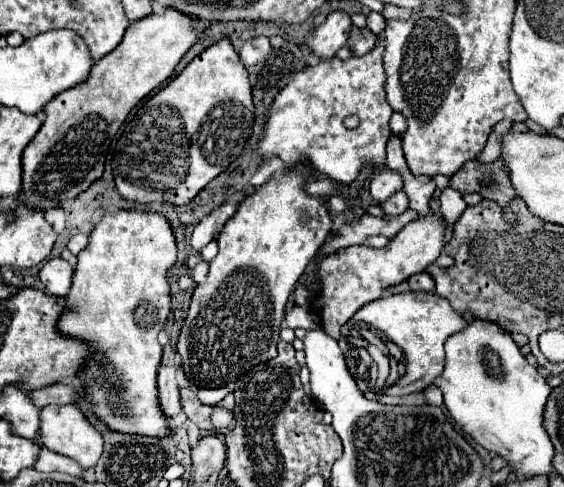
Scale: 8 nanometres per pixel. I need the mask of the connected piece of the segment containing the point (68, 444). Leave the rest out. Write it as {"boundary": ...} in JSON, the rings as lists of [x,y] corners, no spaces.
{"boundary":[[[74,404],[44,406],[40,410],[40,438],[42,438],[42,446],[46,446],[48,450],[52,450],[56,454],[76,460],[84,470],[94,468],[102,454],[100,432],[84,418],[84,414]]]}

